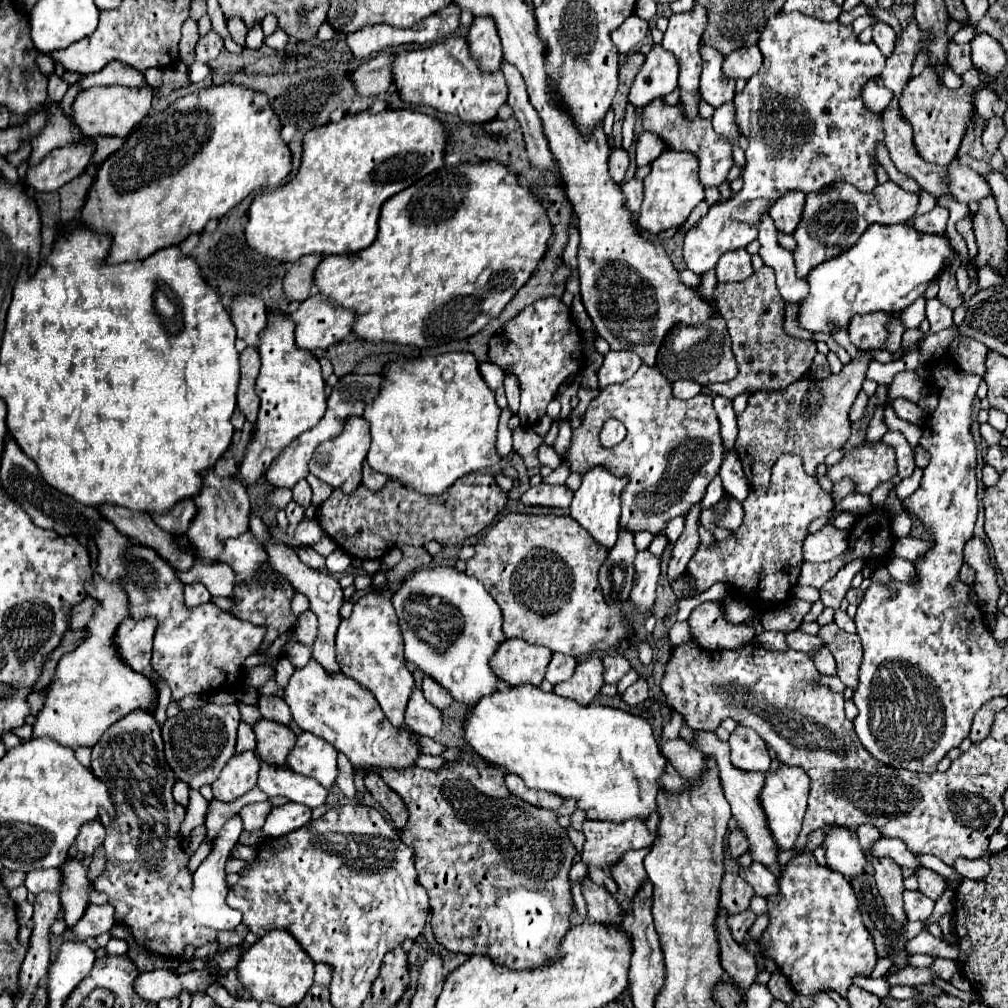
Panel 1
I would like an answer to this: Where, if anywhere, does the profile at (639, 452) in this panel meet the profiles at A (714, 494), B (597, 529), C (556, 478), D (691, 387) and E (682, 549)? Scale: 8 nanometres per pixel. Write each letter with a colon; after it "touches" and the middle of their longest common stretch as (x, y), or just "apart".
A: touches (706, 487)
B: touches (616, 477)
C: touches (570, 464)
D: touches (681, 398)
E: touches (691, 507)

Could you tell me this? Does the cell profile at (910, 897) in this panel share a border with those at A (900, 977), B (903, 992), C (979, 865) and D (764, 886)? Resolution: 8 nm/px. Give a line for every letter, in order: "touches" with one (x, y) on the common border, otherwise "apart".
A: apart
B: apart
C: apart
D: apart

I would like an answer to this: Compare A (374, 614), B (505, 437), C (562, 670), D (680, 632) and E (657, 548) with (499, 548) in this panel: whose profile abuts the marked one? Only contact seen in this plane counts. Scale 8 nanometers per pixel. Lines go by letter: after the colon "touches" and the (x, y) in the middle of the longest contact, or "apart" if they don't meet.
A: apart
B: apart
C: touches (566, 654)
D: apart
E: apart

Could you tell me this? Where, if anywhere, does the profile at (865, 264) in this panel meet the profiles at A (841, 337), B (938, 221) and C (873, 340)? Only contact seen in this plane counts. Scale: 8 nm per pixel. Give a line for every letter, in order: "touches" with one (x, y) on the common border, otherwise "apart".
A: touches (837, 326)
B: touches (927, 231)
C: touches (868, 313)

